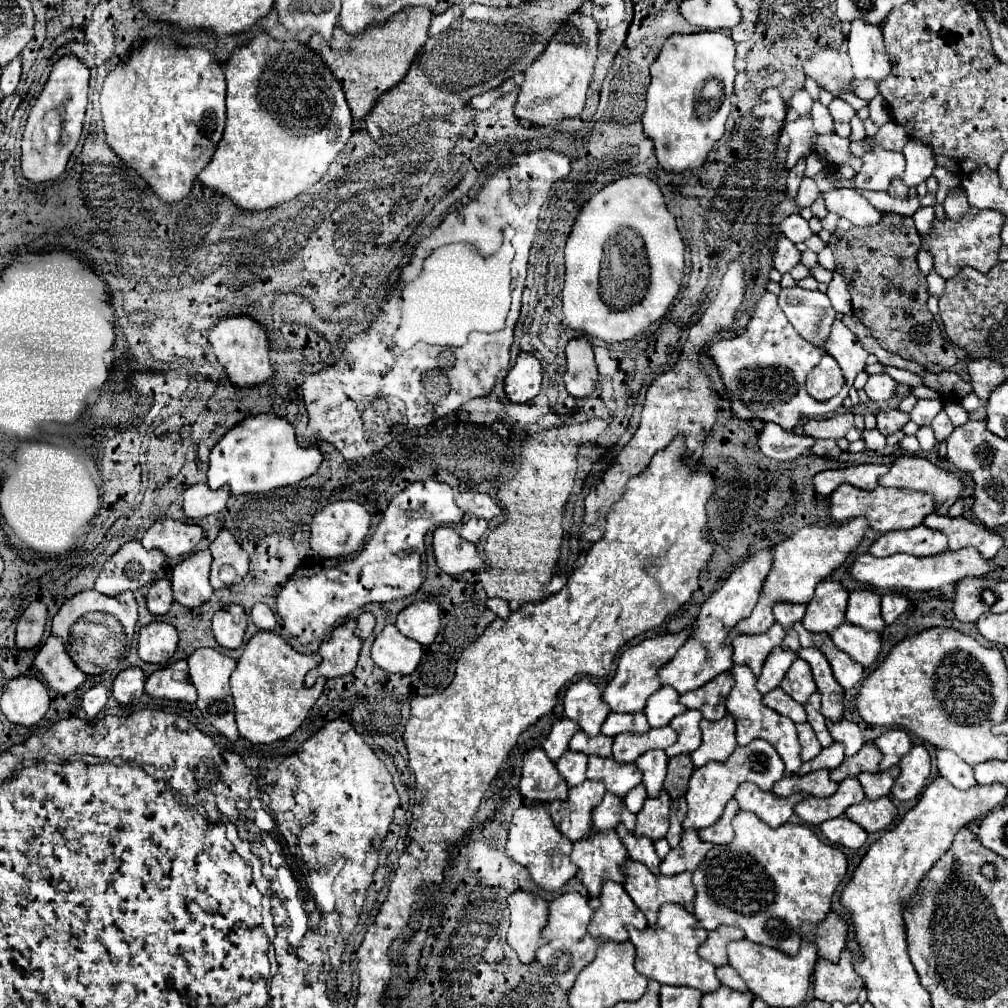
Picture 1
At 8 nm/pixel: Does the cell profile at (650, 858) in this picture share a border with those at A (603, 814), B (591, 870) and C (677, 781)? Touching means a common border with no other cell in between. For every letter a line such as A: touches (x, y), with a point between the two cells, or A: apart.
A: touches (624, 827)
B: touches (622, 843)
C: apart

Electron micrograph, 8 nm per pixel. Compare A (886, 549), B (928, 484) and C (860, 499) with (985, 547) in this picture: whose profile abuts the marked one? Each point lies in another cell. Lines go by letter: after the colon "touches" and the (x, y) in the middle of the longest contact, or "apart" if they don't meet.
A: touches (939, 532)
B: touches (940, 514)
C: touches (927, 515)

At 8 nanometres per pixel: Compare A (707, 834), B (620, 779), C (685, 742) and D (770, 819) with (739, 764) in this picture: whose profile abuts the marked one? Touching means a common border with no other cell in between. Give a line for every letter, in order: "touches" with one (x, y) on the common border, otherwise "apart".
A: touches (719, 817)
B: apart
C: apart
D: touches (751, 782)

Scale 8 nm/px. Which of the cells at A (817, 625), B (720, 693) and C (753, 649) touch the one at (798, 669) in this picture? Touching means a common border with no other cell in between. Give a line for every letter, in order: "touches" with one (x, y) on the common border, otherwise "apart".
A: apart
B: apart
C: apart

